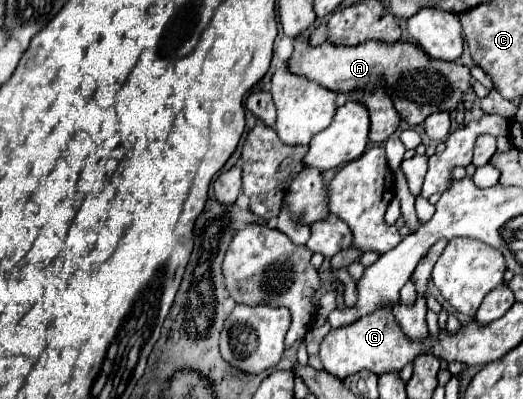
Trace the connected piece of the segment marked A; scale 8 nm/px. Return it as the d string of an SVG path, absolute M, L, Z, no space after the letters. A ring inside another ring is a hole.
M295 41L295 51L289 59L289 69L297 75L309 77L311 81L331 91L345 95L351 95L357 89L375 91L379 85L383 85L397 113L409 125L423 123L431 113L455 111L457 105L463 101L463 95L471 89L469 67L459 65L455 61L433 59L421 47L407 41L365 41L355 47L327 43L311 47L307 43L299 45L299 41Z

